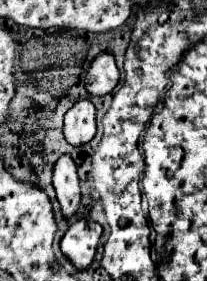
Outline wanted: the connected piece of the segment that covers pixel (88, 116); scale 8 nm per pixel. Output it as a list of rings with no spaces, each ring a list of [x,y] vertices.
[[[88,99],[74,103],[64,117],[64,137],[70,145],[78,147],[96,135],[96,109]]]

